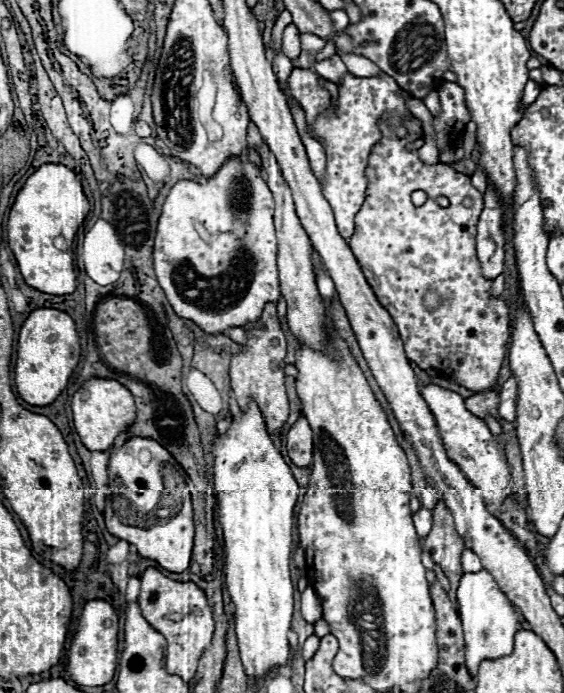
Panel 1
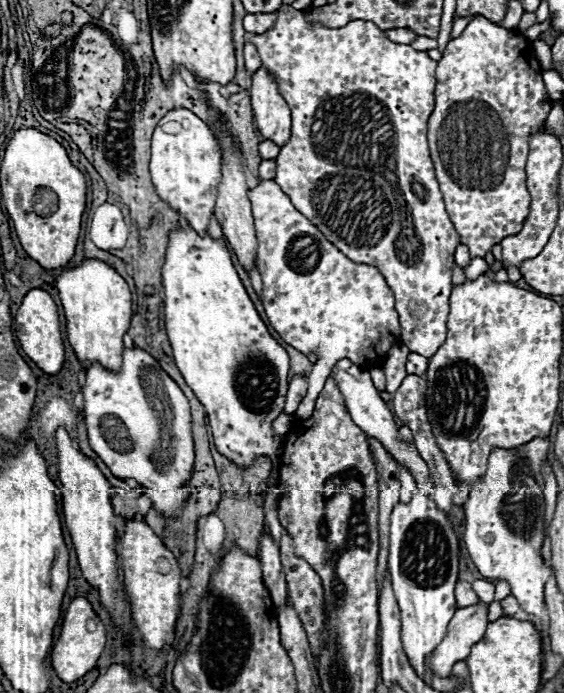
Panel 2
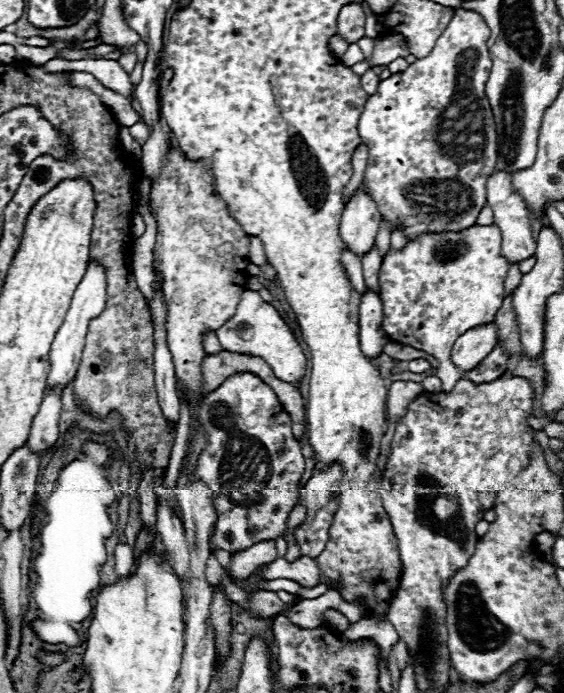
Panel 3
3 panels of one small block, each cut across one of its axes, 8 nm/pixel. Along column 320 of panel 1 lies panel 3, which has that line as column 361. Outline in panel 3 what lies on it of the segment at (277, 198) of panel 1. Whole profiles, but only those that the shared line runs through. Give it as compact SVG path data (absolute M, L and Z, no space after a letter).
M368 290L360 302L360 348L362 354L370 360L382 354L384 344L390 342L382 330L382 300L378 294Z

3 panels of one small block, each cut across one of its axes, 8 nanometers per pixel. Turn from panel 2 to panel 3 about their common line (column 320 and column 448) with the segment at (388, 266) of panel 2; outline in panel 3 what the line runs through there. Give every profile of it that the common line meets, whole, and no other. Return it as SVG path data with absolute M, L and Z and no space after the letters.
M458 8L434 50L418 58L404 72L380 80L376 92L364 104L364 114L358 124L362 144L368 148L362 184L374 198L380 216L388 220L390 230L400 228L408 240L424 232L466 230L476 224L480 210L486 206L486 182L494 172L498 156L496 124L486 96L486 80L492 68L486 46L488 38L490 28L484 24L484 18L472 10Z

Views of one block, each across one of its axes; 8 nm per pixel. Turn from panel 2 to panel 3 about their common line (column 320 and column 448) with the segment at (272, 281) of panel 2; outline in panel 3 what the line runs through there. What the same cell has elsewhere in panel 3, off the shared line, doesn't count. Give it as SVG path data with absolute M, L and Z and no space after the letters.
M472 226L462 232L446 232L446 234L422 234L418 240L408 242L402 252L390 250L382 262L378 272L380 280L380 298L384 304L382 328L388 338L402 346L412 346L416 350L424 350L432 354L440 365L435 375L442 380L444 390L452 390L452 386L463 378L463 373L452 363L451 352L456 338L464 332L490 324L502 306L504 300L504 278L508 272L508 260L500 254L500 230L492 226Z

